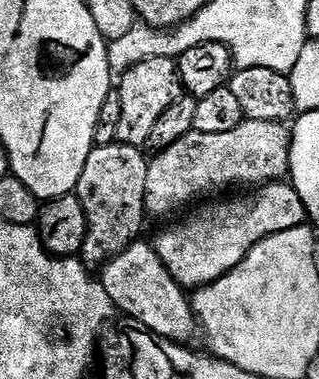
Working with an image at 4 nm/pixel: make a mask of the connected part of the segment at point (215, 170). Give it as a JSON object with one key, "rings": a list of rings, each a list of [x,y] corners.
{"rings":[[[244,118],[237,129],[228,129],[225,133],[201,133],[194,130],[185,133],[179,141],[154,156],[155,160],[147,167],[147,176],[142,176],[145,185],[143,205],[148,216],[171,215],[182,207],[190,208],[194,199],[202,195],[211,195],[214,191],[227,191],[230,187],[239,189],[254,189],[264,183],[283,181],[288,178],[291,169],[291,131],[286,122],[253,121]]]}

